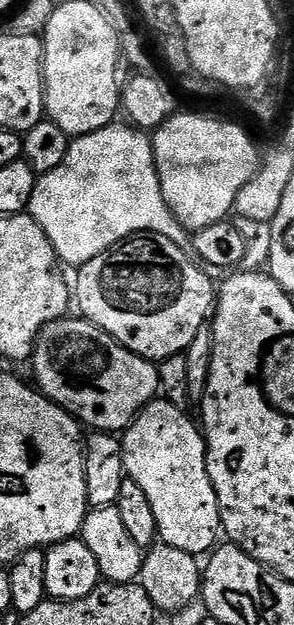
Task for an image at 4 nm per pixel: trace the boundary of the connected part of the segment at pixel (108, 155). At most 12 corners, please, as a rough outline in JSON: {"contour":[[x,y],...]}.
{"contour":[[74,138],[29,215],[62,264],[136,235],[184,240],[152,138]]}

